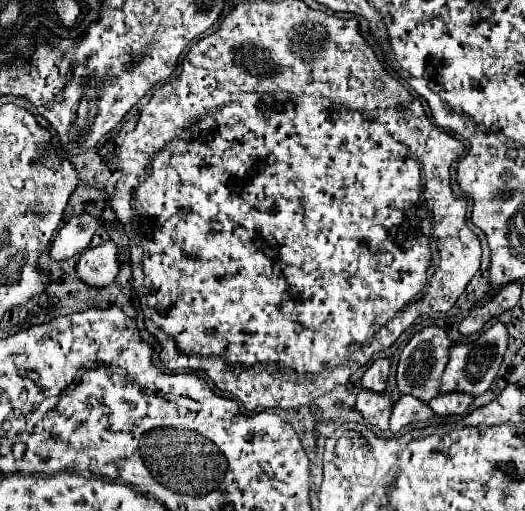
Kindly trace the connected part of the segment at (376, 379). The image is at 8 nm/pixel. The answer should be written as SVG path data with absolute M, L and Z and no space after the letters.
M376 360L362 376L362 388L382 394L388 384L388 370L390 370L390 360Z

